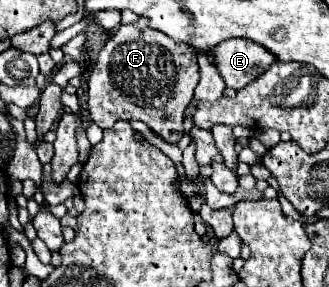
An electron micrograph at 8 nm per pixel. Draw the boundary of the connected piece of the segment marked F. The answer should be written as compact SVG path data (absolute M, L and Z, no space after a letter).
M141 16L137 22L121 26L101 48L89 78L89 114L99 128L111 128L117 120L143 120L165 142L177 144L183 136L183 112L197 82L195 48L149 28L149 22Z

